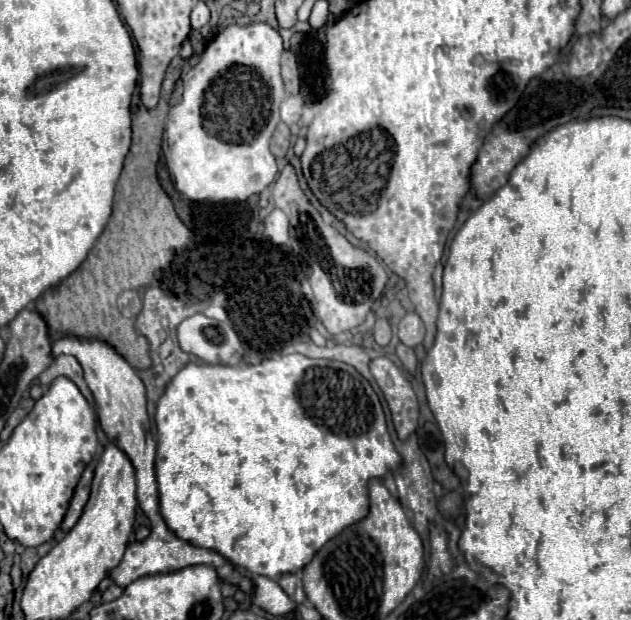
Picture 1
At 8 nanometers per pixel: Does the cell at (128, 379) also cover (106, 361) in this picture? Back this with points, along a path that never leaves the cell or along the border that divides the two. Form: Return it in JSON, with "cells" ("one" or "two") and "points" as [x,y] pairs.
{"cells":"one","points":[[125,367]]}

